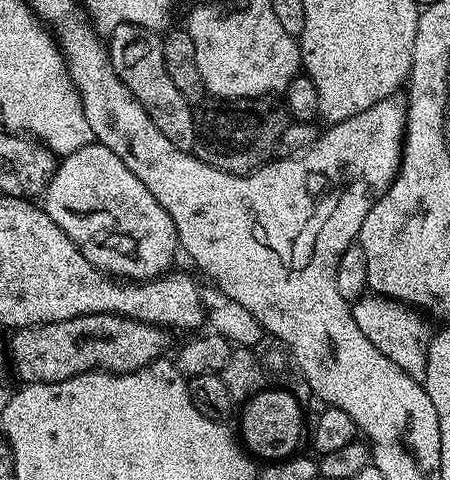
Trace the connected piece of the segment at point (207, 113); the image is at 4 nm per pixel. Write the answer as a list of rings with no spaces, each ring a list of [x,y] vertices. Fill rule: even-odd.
[[[279,98],[264,99],[217,99],[204,101],[193,110],[194,141],[196,142],[194,154],[206,165],[216,167],[219,171],[228,171],[232,175],[247,175],[257,171],[277,154],[276,146],[290,126],[290,116],[287,107]]]

